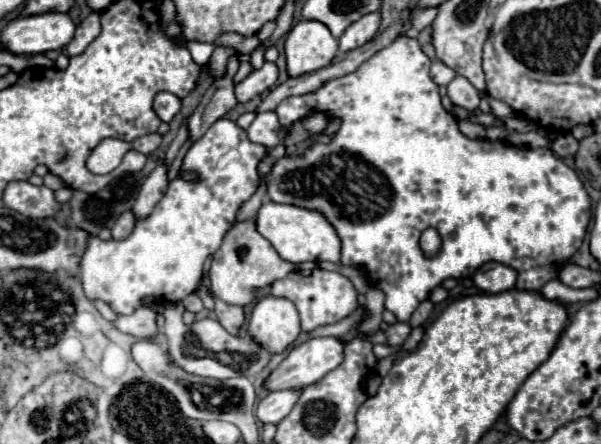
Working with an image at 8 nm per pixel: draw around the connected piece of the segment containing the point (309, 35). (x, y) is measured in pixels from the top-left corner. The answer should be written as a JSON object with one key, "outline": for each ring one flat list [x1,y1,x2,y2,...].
{"outline":[[298,21,290,33,286,35,286,71,288,77,300,77,304,73,312,73,318,71,322,67,326,67,338,53,338,39,332,37,332,33,328,31,328,27,324,23,318,21]]}

